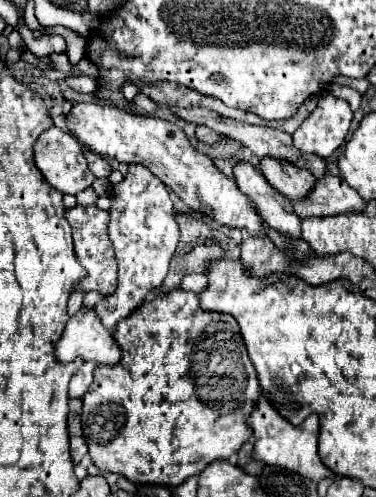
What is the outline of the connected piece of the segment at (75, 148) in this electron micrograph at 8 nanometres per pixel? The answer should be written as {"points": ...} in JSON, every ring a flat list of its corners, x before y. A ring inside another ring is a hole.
{"points":[[55,126,43,132,35,142,35,162,41,174,45,176,45,180,63,194,77,194,95,182,93,172,89,172,89,166,85,164,85,156,79,140,75,140,69,132,63,132]]}

